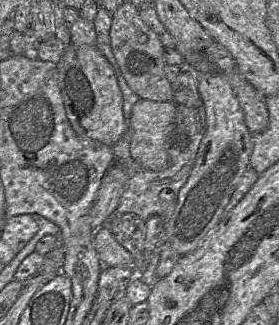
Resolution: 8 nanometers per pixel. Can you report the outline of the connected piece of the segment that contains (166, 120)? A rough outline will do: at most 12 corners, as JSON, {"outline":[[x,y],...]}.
{"outline":[[139,99],[128,118],[137,166],[162,171],[176,104]]}

